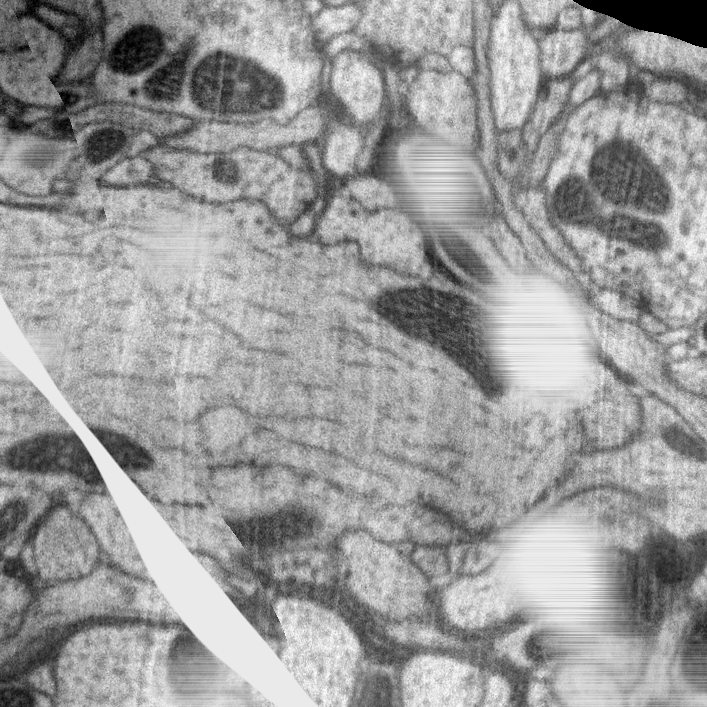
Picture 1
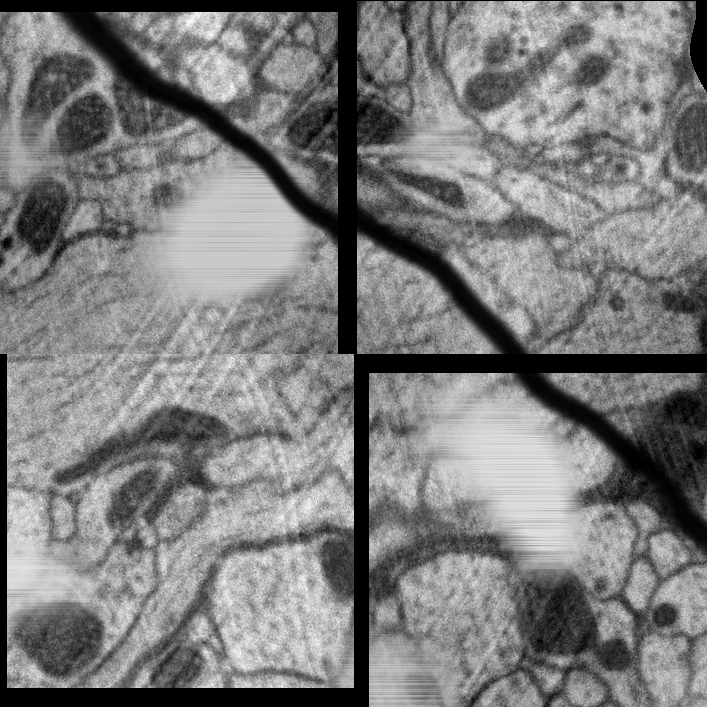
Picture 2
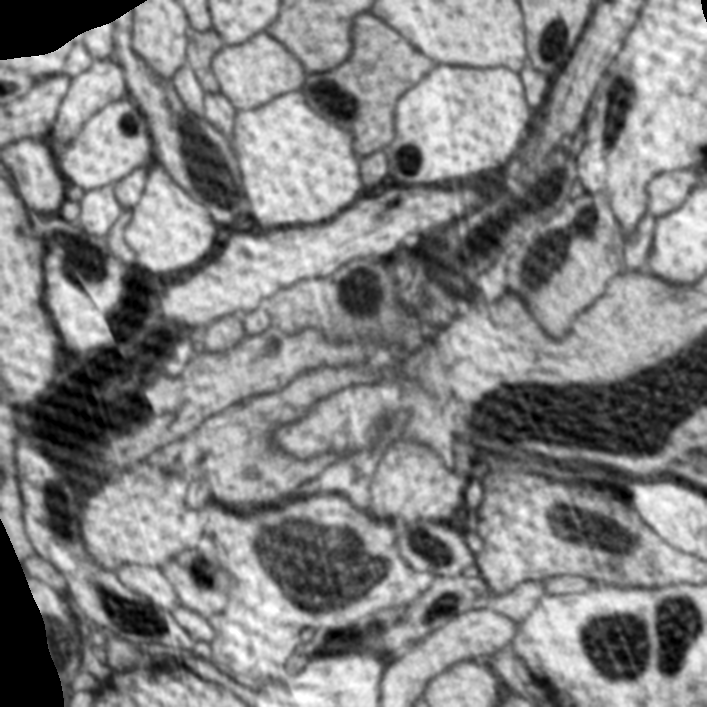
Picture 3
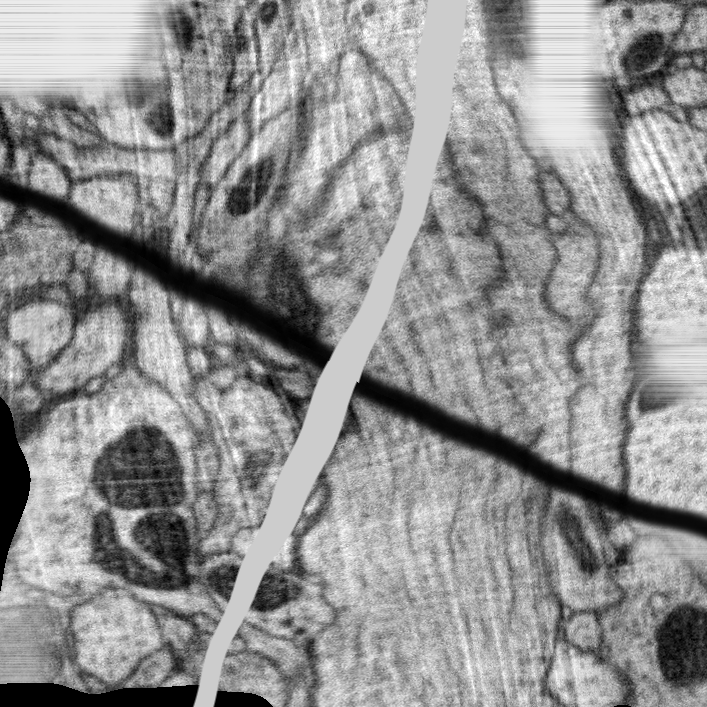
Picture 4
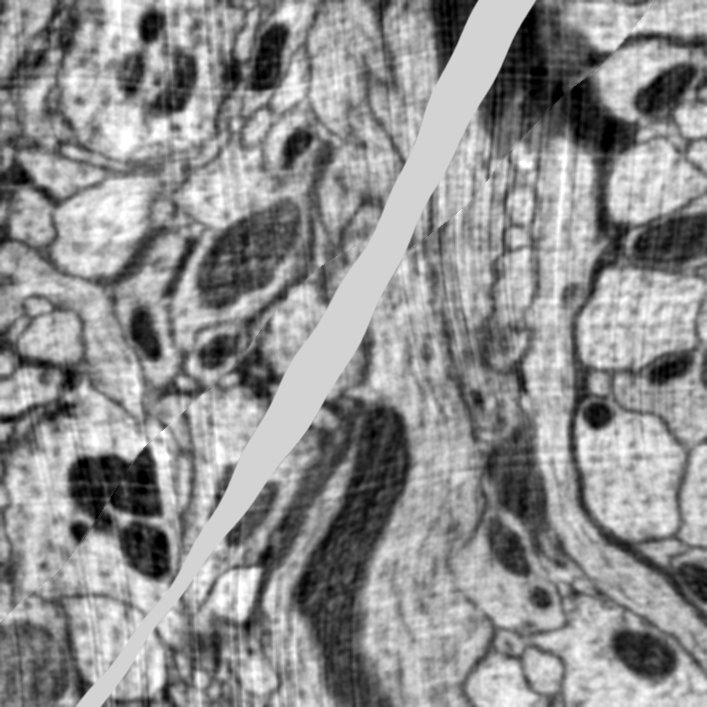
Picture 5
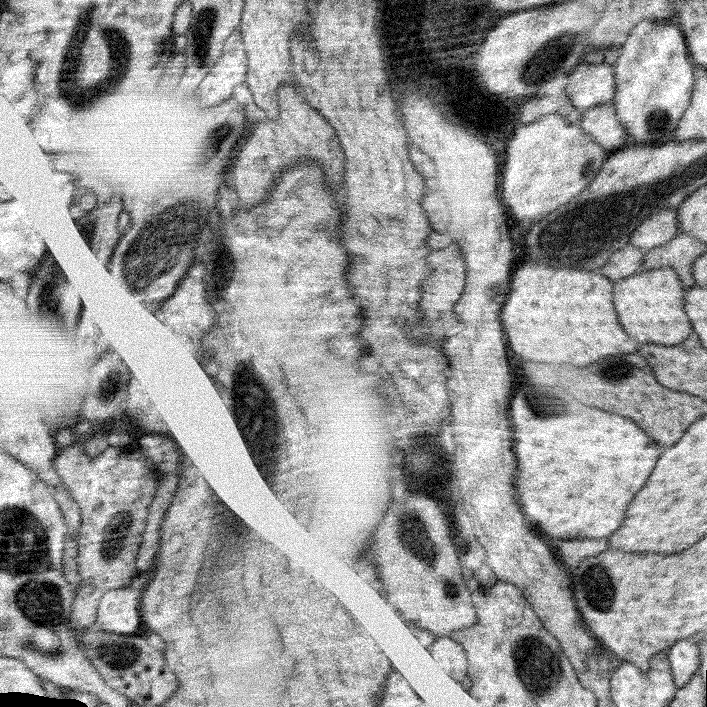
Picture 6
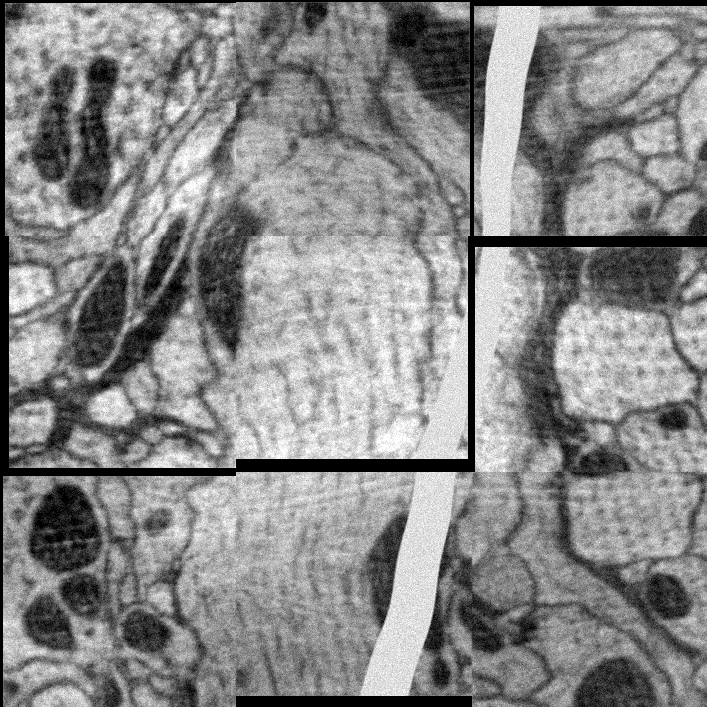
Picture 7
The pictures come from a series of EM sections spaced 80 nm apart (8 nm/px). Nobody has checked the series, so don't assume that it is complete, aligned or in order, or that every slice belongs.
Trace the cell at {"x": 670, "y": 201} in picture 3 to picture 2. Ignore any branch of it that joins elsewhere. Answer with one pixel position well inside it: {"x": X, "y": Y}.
{"x": 61, "y": 513}

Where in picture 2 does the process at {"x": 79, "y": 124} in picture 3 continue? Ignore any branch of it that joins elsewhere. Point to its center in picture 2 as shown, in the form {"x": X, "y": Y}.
{"x": 663, "y": 663}

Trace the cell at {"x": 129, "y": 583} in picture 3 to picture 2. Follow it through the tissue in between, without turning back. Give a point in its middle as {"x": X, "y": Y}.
{"x": 559, "y": 212}

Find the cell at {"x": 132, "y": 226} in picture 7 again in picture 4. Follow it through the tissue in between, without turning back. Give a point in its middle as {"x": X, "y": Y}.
{"x": 224, "y": 152}

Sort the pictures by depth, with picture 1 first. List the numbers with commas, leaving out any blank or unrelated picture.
1, 7, 2, 4, 6, 5, 3

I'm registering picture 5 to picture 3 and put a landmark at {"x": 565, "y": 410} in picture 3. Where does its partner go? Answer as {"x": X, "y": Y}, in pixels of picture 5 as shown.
{"x": 366, "y": 521}

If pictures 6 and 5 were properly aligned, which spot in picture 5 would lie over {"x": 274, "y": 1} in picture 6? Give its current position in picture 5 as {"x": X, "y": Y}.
{"x": 334, "y": 11}

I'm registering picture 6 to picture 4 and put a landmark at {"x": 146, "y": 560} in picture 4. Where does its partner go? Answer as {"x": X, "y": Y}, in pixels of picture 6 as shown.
{"x": 30, "y": 629}

